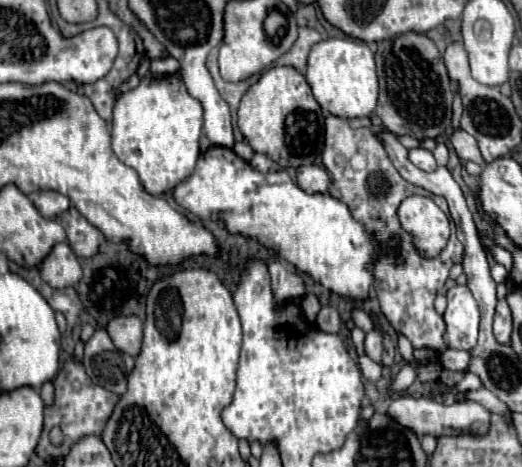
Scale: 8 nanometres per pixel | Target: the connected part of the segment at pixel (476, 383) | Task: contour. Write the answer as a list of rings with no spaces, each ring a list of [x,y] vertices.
[[[467,372],[465,373],[462,380],[458,384],[456,384],[456,386],[453,389],[455,391],[461,392],[461,391],[466,391],[466,390],[479,389],[482,386],[483,384],[477,375],[471,372]]]

